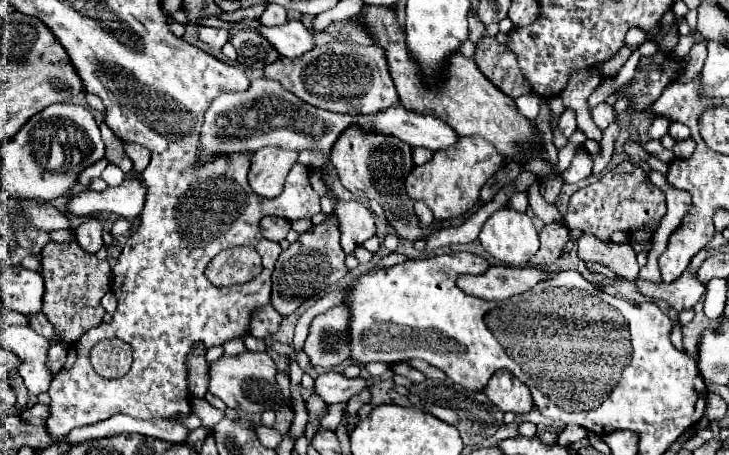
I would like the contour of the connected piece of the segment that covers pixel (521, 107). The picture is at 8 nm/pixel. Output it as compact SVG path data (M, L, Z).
M535 93L515 99L515 107L517 107L519 115L523 115L527 121L533 121L533 117L539 113L539 103L541 103L541 97Z

